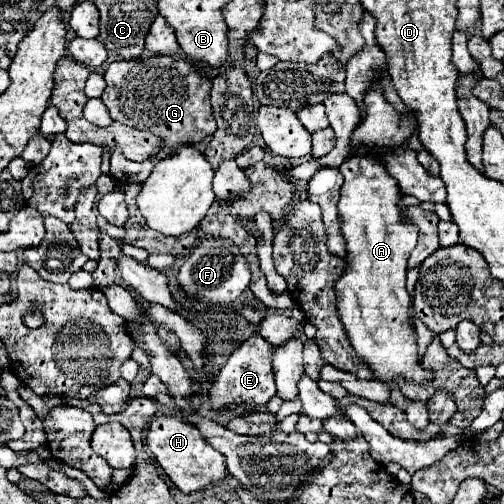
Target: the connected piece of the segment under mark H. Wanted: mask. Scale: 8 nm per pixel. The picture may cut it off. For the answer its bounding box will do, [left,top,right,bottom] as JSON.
[146,416,226,496]

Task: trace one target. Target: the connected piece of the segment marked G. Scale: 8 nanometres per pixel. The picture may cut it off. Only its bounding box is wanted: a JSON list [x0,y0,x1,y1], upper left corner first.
[100,56,216,152]

